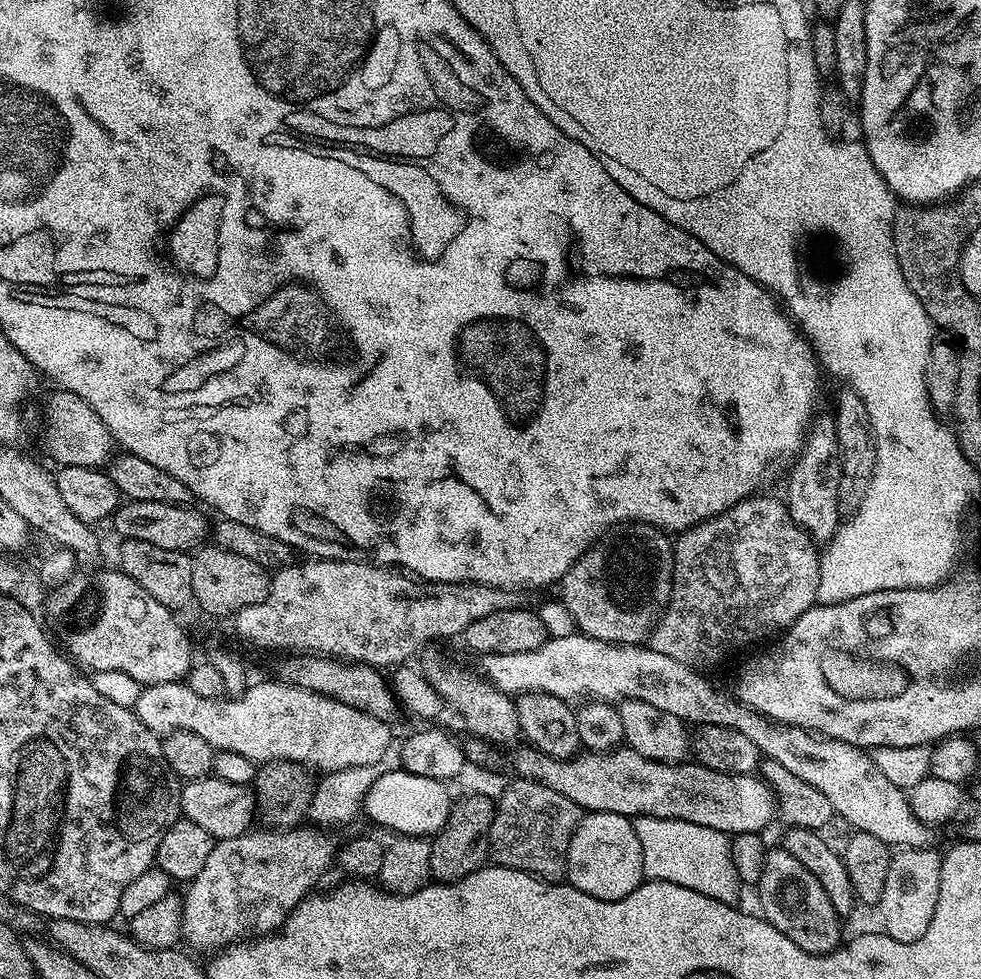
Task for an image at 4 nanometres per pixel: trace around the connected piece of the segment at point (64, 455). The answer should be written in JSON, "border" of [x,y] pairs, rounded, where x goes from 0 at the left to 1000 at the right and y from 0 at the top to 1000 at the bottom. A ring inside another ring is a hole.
{"border":[[[64,398],[54,399],[49,409],[49,418],[45,421],[45,454],[49,462],[58,470],[58,475],[84,476],[85,478],[105,479],[115,469],[116,450],[112,439],[108,439],[108,431],[80,407],[80,402],[71,402]]]}

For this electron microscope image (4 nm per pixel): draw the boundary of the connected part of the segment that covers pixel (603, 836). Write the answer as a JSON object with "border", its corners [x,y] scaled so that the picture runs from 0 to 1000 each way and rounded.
{"border":[[[595,829],[581,856],[577,899],[589,909],[593,909],[593,913],[601,913],[611,919],[633,919],[657,902],[654,860],[650,860],[650,852],[646,848],[644,838],[634,831]]]}

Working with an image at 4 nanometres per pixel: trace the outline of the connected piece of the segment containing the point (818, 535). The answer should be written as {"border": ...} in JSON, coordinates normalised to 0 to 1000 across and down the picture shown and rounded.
{"border":[[[847,424],[835,425],[831,426],[830,432],[825,436],[820,455],[815,458],[815,465],[802,483],[801,514],[807,532],[819,543],[824,544],[829,553],[843,554],[847,552],[858,534],[854,513],[854,492],[858,492],[858,476],[851,428]]]}

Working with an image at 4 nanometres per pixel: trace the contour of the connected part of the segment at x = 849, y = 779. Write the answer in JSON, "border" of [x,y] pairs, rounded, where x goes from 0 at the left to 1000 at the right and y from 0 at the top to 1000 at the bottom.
{"border":[[[584,648],[577,652],[565,650],[556,653],[555,658],[548,660],[548,664],[536,664],[536,668],[490,670],[487,677],[489,677],[488,689],[514,710],[523,713],[529,711],[531,707],[551,707],[580,717],[653,715],[671,725],[679,725],[679,729],[705,742],[727,740],[744,746],[752,746],[752,750],[760,750],[760,754],[765,754],[765,758],[773,762],[776,773],[801,782],[801,787],[805,787],[809,795],[818,795],[818,799],[826,799],[830,807],[835,807],[845,817],[849,830],[855,837],[857,834],[865,842],[865,847],[891,852],[891,856],[899,856],[899,860],[903,860],[913,868],[923,866],[946,868],[953,863],[950,861],[954,858],[954,850],[931,831],[923,806],[907,799],[898,787],[895,787],[895,782],[891,780],[888,771],[882,765],[872,764],[862,758],[847,756],[844,752],[833,751],[831,748],[824,747],[823,744],[810,744],[807,740],[792,740],[782,735],[780,731],[776,731],[768,723],[762,723],[751,715],[749,710],[742,708],[741,711],[736,704],[729,703],[718,692],[721,689],[689,675],[688,672],[681,671],[680,668],[671,668],[671,664],[667,664],[664,660],[623,658],[594,648]]]}

